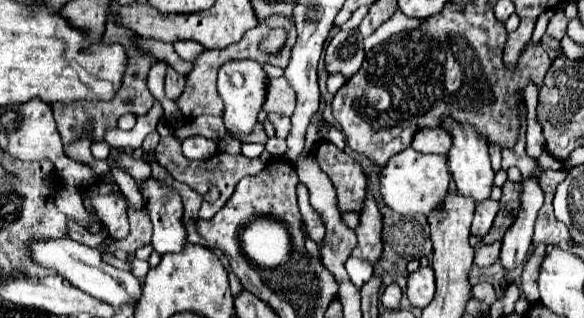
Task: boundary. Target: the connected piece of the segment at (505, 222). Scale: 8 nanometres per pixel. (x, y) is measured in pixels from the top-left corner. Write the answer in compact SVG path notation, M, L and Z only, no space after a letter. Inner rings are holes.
M506 180L506 184L502 186L502 198L500 198L500 210L496 214L496 220L492 224L492 234L498 234L500 240L506 234L506 230L510 228L510 224L514 224L518 212L520 212L520 196L522 196L522 182L512 182Z

